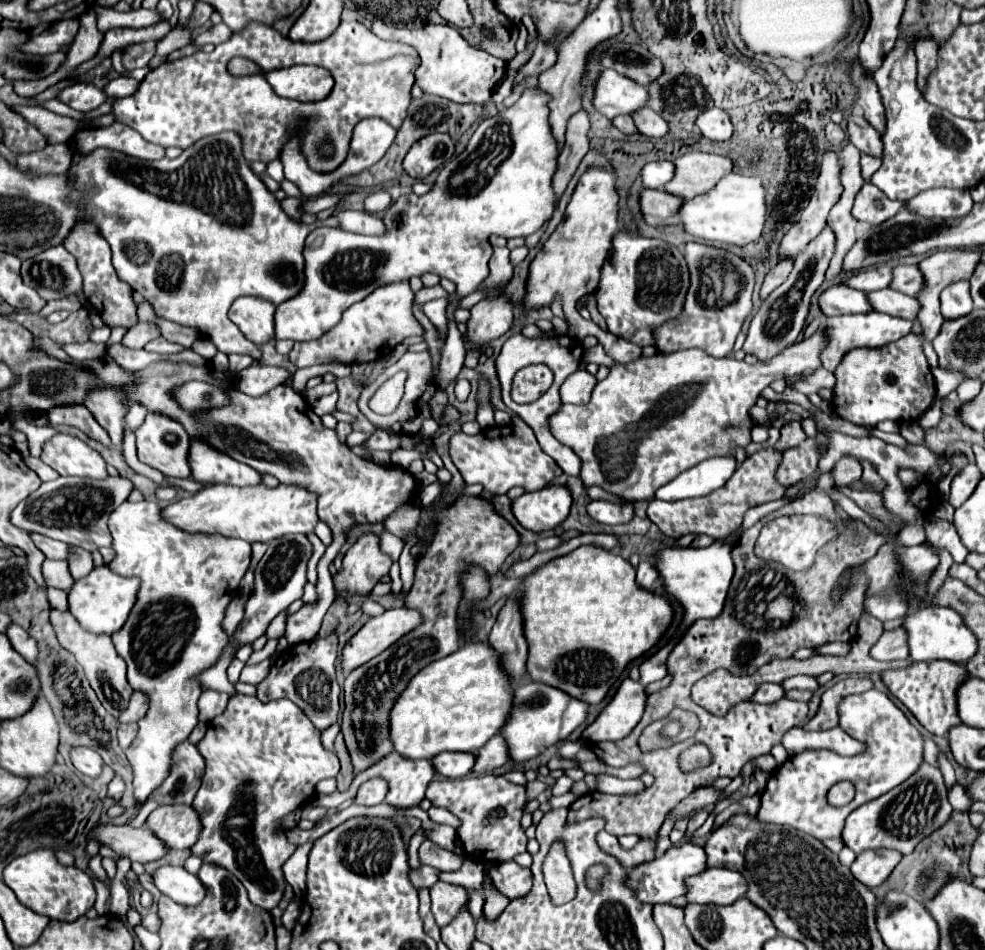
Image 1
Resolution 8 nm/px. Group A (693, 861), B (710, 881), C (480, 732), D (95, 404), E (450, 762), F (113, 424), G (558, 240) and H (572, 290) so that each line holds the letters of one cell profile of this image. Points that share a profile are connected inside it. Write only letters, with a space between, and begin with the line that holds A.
A
B
C
D F
E
G H

